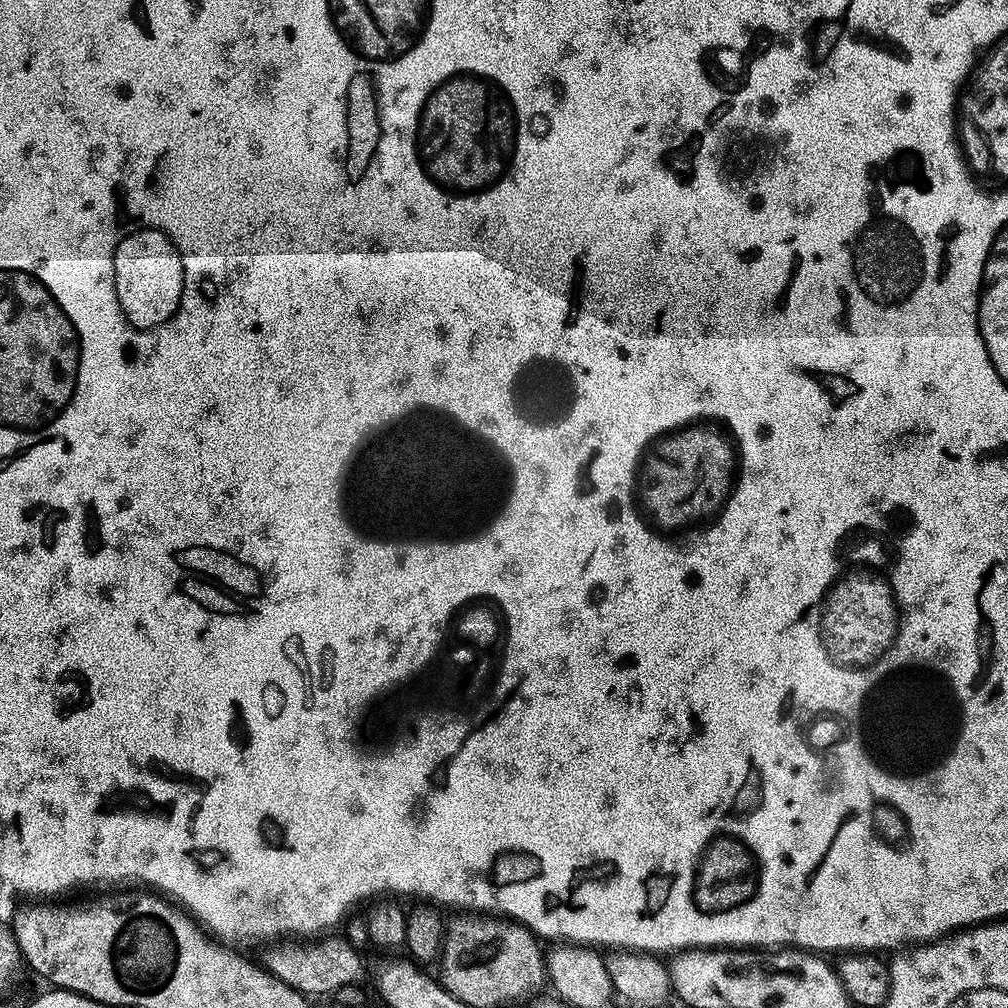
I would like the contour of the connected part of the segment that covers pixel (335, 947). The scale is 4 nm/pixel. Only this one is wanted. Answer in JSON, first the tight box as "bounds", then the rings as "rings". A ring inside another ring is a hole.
{"bounds":[262,938,364,998],"rings":[[[288,938],[283,942],[276,942],[271,945],[272,948],[262,959],[263,967],[273,972],[282,982],[286,982],[294,990],[303,992],[309,998],[320,996],[323,992],[332,994],[340,986],[347,984],[363,985],[364,981],[364,960],[356,953],[356,948],[352,944],[347,944],[344,940],[324,940],[328,938],[316,938],[311,942],[301,942],[296,938]]]}

